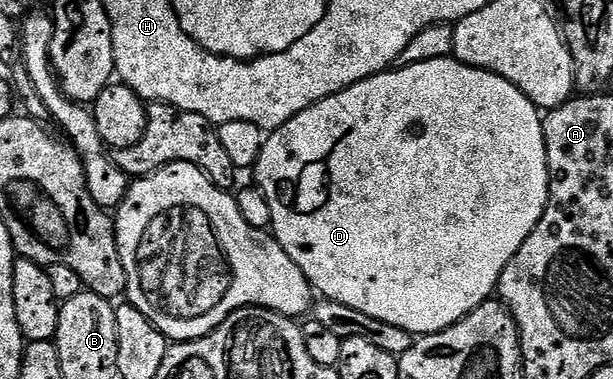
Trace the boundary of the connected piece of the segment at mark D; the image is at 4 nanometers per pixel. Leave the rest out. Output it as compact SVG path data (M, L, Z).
M454 56L441 60L425 60L421 64L385 70L382 74L369 76L365 80L361 80L357 84L353 84L349 88L345 88L309 108L305 108L305 112L293 116L293 120L281 124L276 130L267 134L265 144L261 148L261 156L255 161L253 167L254 174L254 185L262 190L265 200L269 200L269 209L273 212L270 233L279 241L281 248L285 248L289 260L293 260L293 264L297 264L297 268L301 268L301 272L311 283L312 291L328 302L345 304L345 308L357 308L357 312L365 312L365 316L373 316L373 320L385 320L385 324L397 324L397 328L405 328L405 332L416 336L436 334L453 324L457 324L464 316L473 313L479 305L488 301L496 293L499 277L505 272L509 260L513 260L513 256L517 256L521 244L525 244L525 240L529 240L533 228L537 228L537 224L547 207L549 192L551 191L551 177L549 176L547 149L545 148L545 136L543 135L543 114L539 107L531 103L525 96L525 92L521 92L513 84L509 84L509 80L505 80L488 70L473 68L469 64L458 62Z

